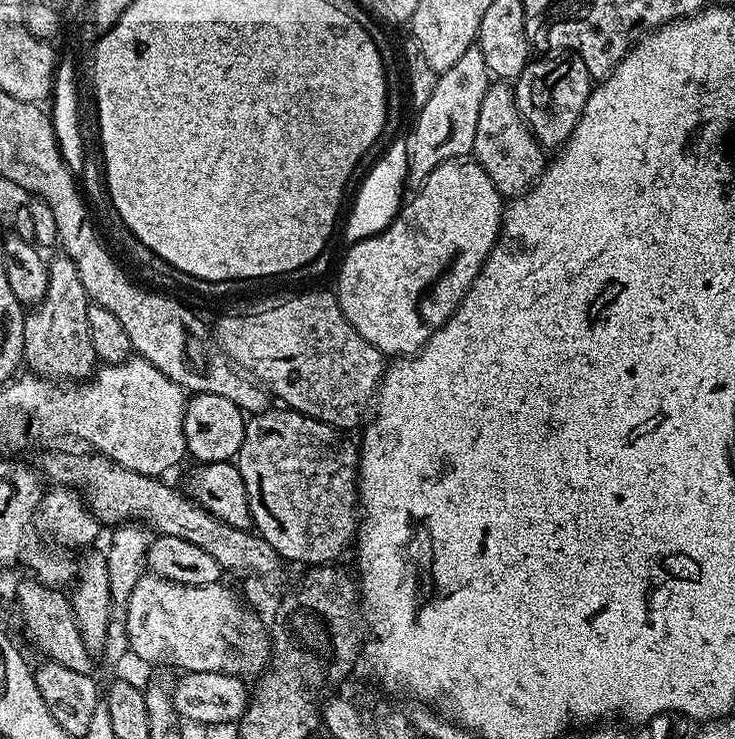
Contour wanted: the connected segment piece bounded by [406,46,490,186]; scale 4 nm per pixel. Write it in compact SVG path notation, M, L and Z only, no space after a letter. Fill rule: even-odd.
M474 46L450 66L450 70L439 73L436 77L434 94L419 105L416 125L406 139L409 152L407 183L419 186L438 166L451 160L472 156L474 133L478 131L478 110L482 110L482 98L490 83L490 73L482 50Z

